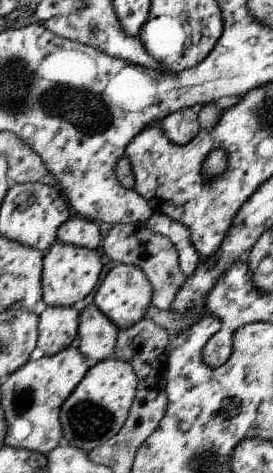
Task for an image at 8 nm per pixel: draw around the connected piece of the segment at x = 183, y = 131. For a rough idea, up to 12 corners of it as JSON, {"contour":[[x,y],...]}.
{"contour":[[188,108],[159,120],[165,134],[184,146],[197,137],[198,109]]}

